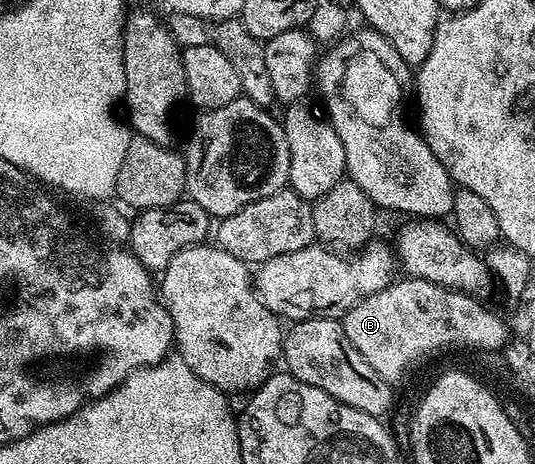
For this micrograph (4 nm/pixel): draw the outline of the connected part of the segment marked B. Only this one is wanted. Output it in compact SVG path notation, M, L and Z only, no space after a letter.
M398 278L384 290L356 302L356 306L344 313L340 323L348 334L348 342L360 350L364 362L394 386L414 364L422 363L422 352L438 348L438 345L465 343L494 347L505 344L508 341L505 322L482 303L481 299L466 292L445 288L436 282Z

